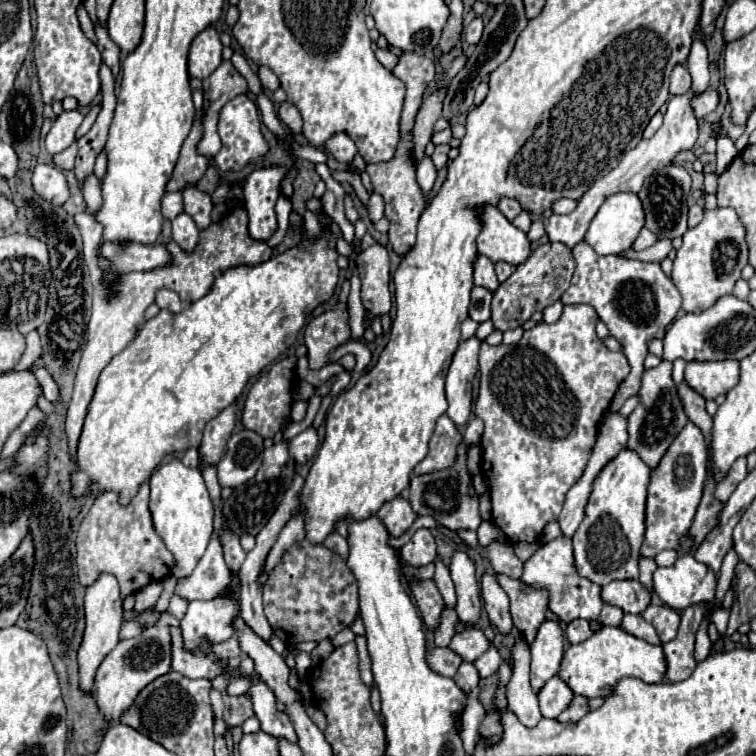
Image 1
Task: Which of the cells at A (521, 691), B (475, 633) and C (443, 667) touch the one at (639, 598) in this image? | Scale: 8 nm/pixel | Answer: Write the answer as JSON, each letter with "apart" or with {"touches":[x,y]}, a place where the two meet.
{"A":"apart","B":"apart","C":"apart"}

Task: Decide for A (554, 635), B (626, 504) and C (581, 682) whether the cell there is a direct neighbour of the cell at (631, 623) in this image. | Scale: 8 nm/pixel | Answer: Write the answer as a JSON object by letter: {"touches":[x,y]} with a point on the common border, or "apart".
{"A":"apart","B":"apart","C":{"touches":[639,637]}}

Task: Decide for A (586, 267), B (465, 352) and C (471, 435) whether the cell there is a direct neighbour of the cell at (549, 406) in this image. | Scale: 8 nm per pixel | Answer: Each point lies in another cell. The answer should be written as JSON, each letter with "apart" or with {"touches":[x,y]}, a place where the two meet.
{"A":{"touches":[623,380]},"B":{"touches":[478,356]},"C":{"touches":[483,425]}}

